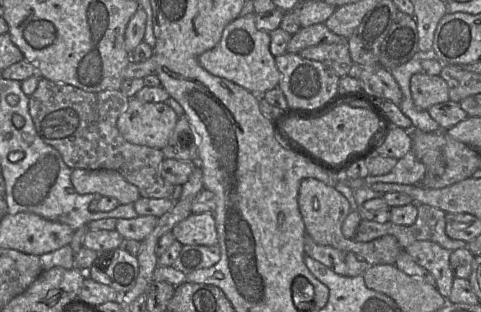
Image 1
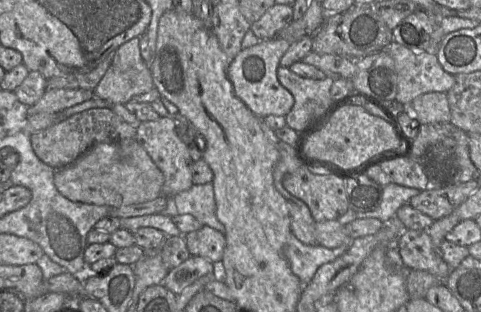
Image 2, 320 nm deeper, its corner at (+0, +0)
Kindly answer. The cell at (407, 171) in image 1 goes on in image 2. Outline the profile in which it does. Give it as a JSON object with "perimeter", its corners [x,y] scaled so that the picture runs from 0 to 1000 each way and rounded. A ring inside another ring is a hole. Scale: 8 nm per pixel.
{"perimeter":[[[813,583],[794,603],[792,651],[782,673],[740,683],[723,667],[721,679],[705,696],[701,708],[717,724],[738,702],[780,699],[788,702],[796,718],[805,718],[823,692],[823,679],[834,660],[848,654],[852,638],[873,615],[869,606]]]}

